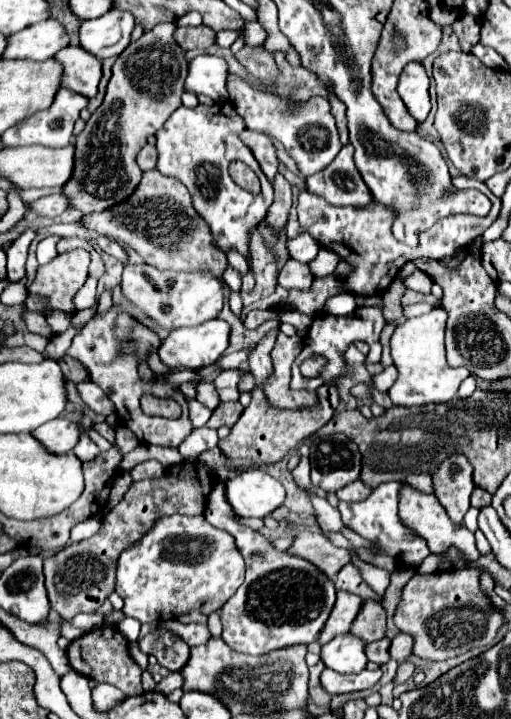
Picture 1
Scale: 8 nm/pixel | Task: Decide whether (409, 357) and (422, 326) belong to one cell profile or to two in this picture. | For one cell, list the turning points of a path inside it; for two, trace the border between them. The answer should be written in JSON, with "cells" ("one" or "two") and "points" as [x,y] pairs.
{"cells":"one","points":[[419,343]]}

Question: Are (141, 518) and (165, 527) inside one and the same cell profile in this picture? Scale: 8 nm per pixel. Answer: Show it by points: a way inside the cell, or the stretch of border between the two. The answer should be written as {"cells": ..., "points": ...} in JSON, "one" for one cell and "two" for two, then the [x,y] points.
{"cells":"two","points":[[115,591],[119,557],[126,548],[141,540],[154,527],[156,520],[164,516],[176,514],[186,516],[204,515]]}

